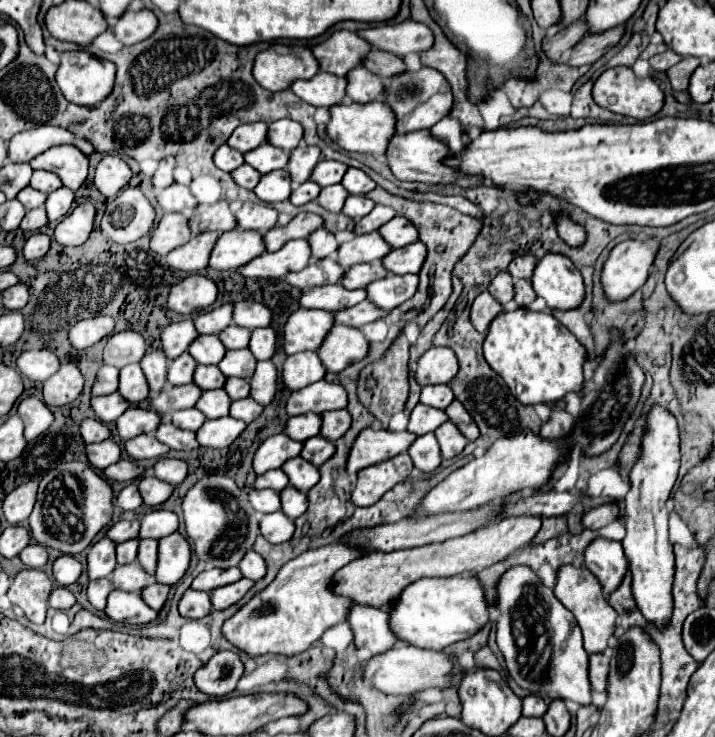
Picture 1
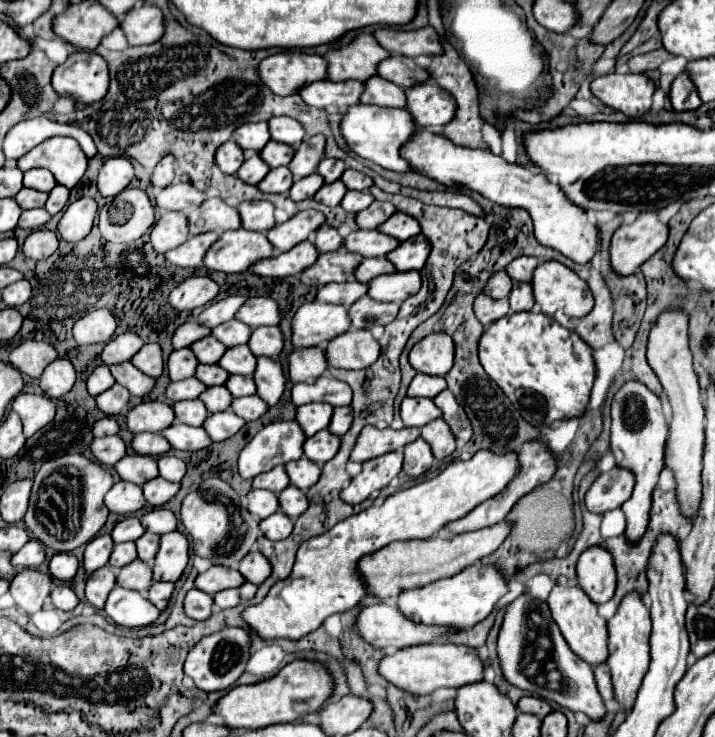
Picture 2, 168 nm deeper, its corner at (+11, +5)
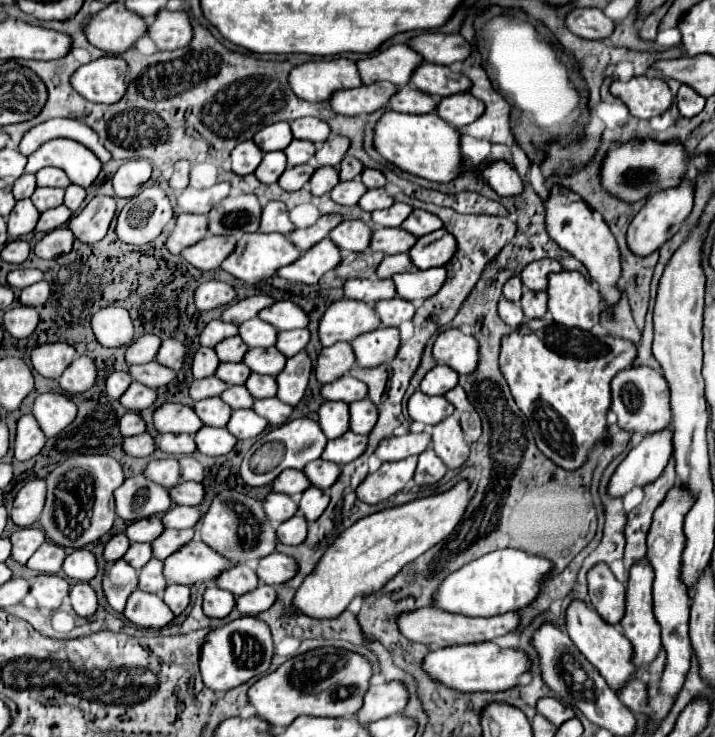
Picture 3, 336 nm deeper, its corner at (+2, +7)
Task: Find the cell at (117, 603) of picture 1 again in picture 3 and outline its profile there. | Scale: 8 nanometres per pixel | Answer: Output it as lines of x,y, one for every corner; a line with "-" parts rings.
134,591
134,595
128,599
128,605
124,609
124,617
132,621
138,627
166,627
174,613
168,609
164,599
160,595

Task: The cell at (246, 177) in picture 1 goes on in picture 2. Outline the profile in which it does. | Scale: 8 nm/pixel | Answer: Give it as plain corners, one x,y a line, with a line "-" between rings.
255,155
255,157
247,159
247,161
239,167
237,177
239,177
241,181
249,183
249,185
257,185
257,181
261,181
261,177
265,177
267,171
269,171
269,167
261,161
259,155

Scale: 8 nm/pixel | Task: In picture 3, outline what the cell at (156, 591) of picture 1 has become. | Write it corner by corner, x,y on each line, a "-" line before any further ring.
168,585
164,591
164,603
174,615
180,615
190,603
190,589
186,585

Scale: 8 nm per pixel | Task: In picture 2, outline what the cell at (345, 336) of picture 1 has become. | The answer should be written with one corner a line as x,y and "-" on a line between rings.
349,329
325,345
329,367
365,369
379,357
379,343
367,329

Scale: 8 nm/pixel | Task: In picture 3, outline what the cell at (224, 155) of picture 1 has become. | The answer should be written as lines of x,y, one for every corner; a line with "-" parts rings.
252,141
238,143
238,147
234,147
232,151
232,171
238,175
254,173
260,161
262,161
262,151

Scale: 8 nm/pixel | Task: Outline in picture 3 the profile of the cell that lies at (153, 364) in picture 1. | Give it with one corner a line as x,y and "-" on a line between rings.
166,339
160,347
160,351
158,351
156,361
162,363
164,367
170,367
170,369
178,371
184,363
184,357
186,357
186,347
176,339

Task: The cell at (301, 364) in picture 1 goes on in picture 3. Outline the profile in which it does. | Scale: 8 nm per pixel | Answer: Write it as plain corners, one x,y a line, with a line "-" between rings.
336,343
332,347
324,347
316,361
316,377
320,383
332,383
340,379
344,373
352,369
356,363
356,355
350,343

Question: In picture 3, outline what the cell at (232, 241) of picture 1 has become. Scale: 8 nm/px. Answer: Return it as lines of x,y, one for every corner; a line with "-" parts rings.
250,233
242,235
234,255
222,263
222,269
244,283
258,283
276,275
284,265
294,263
300,257
300,249
284,235

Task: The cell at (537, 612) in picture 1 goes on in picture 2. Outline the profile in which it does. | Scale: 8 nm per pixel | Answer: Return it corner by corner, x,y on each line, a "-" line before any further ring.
521,593
507,605
497,637
497,655
501,671
511,685
547,701
555,701
565,709
581,711
591,719
601,719
605,715
605,705
593,681
593,667
565,645
545,601

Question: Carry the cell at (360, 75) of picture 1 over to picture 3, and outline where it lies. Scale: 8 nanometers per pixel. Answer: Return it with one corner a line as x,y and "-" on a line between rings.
410,85
402,87
398,91
398,95
394,95
394,99
390,99
390,105
388,105
392,111
398,111
398,113
410,113
410,115
426,115
426,113
432,113
436,111
438,107
438,101

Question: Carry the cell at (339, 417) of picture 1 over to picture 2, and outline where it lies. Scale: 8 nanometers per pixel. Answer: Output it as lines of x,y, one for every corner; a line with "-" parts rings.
335,407
333,409
333,417
329,421
329,431
333,435
345,435
349,425
351,425
351,419
353,419
353,411
351,407

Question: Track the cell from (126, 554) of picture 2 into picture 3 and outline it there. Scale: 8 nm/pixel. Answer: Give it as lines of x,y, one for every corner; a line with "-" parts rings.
132,543
130,551
124,555
124,559
134,569
142,569
152,559
152,545
150,543

